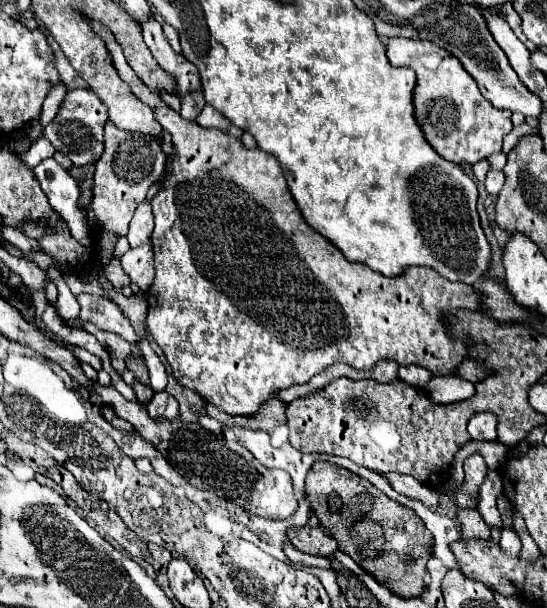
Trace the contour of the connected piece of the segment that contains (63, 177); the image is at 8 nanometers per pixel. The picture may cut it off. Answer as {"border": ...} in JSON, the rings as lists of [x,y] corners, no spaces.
{"border":[[[43,159],[39,165],[33,167],[41,189],[49,197],[49,203],[55,211],[61,213],[61,217],[69,223],[69,229],[81,243],[93,243],[85,215],[81,215],[81,209],[77,205],[79,199],[79,187],[77,179],[73,179],[61,165],[55,163],[55,159]]]}

